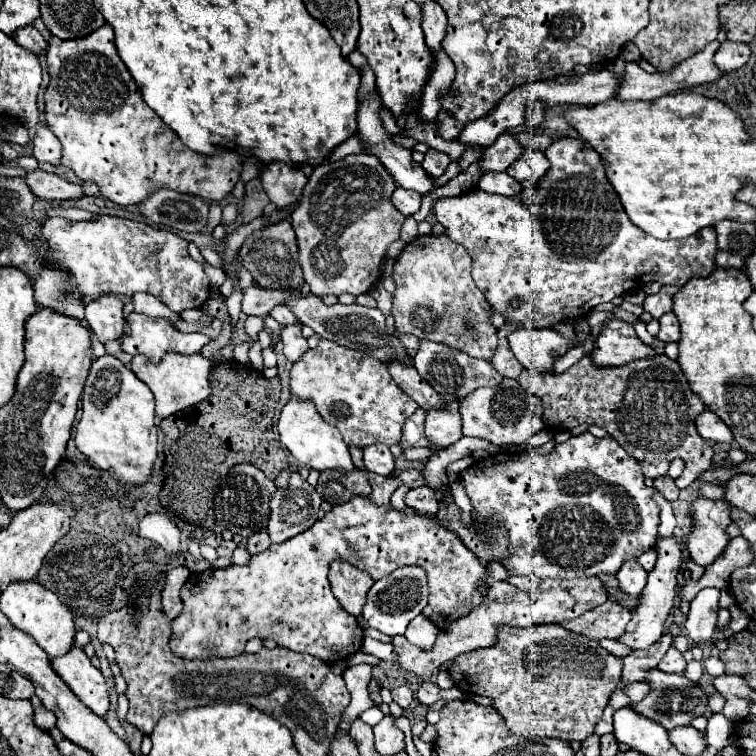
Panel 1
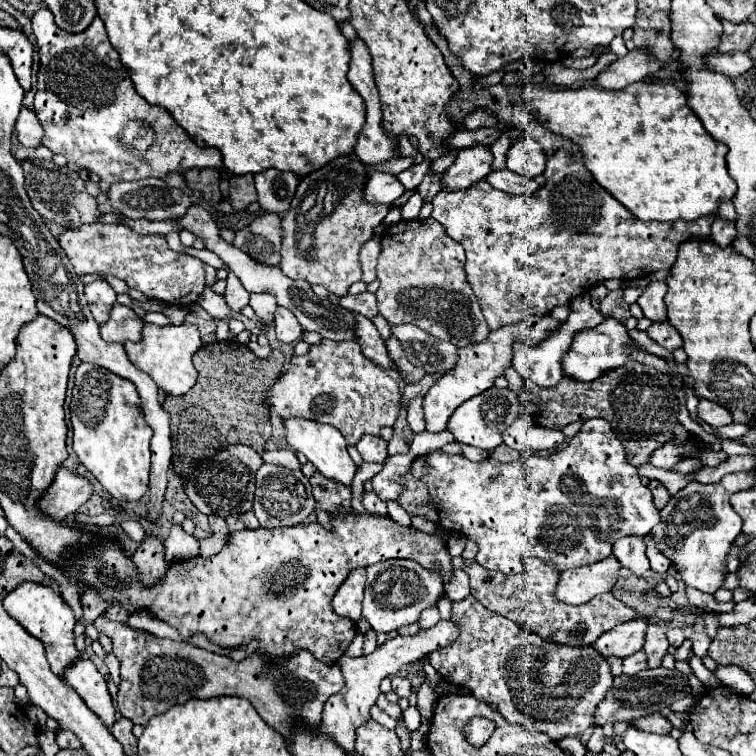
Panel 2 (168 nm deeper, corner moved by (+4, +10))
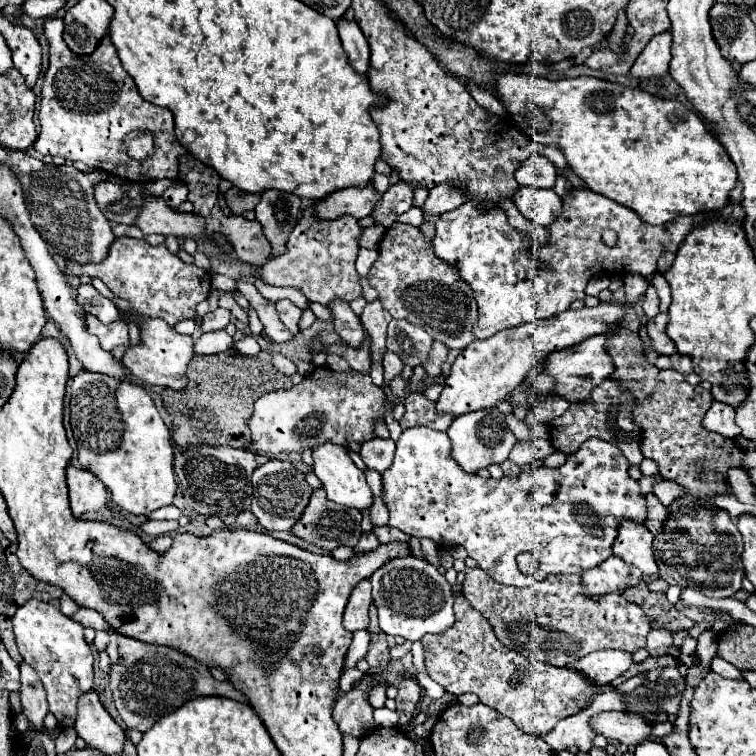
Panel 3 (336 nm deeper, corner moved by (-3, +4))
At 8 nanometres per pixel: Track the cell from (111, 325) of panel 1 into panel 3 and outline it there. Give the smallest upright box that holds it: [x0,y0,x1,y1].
[77,285,121,323]

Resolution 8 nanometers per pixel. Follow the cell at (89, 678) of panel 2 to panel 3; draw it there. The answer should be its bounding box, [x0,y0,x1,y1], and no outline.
[75,689,125,755]

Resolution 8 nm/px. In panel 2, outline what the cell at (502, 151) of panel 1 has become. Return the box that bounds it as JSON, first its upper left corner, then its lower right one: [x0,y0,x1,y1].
[442,145,492,191]

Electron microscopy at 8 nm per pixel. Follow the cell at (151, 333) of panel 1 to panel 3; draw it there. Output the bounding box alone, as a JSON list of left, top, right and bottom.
[87,315,129,351]

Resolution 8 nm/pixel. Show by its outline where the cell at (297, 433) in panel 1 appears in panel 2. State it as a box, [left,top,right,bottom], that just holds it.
[284,417,356,485]

